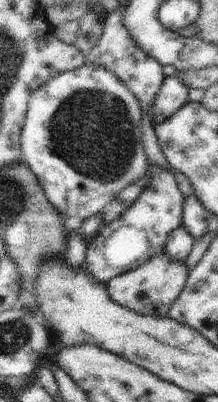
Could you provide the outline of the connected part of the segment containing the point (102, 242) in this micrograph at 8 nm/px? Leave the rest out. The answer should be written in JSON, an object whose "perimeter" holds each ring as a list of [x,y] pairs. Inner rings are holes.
{"perimeter":[[[149,163],[147,172],[150,179],[138,199],[118,219],[101,228],[98,235],[88,244],[84,264],[86,273],[95,281],[105,284],[113,277],[140,267],[148,259],[164,252],[170,233],[183,225],[185,197],[172,171]]]}

